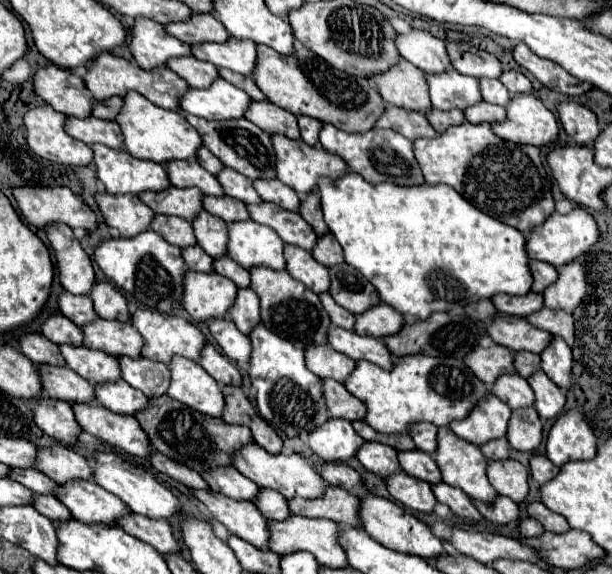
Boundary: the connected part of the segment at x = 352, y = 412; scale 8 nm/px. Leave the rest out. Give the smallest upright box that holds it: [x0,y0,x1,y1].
[323,379,367,421]

